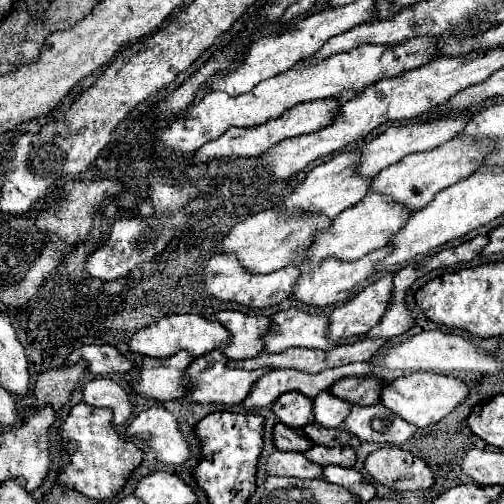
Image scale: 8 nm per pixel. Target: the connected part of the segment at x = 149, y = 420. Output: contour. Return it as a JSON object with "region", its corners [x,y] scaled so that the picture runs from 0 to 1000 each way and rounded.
{"region":[[[319,806],[284,813],[252,845],[252,865],[260,873],[272,869],[288,877],[308,897],[308,913],[319,921],[355,925],[379,905],[375,885],[351,849],[347,825]]]}

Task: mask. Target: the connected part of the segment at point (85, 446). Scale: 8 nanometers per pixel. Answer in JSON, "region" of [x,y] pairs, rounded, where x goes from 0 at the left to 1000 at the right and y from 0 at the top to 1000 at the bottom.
{"region":[[[165,798],[145,806],[133,833],[117,849],[117,865],[125,877],[145,881],[145,901],[141,917],[129,913],[113,944],[113,960],[145,968],[165,984],[188,992],[224,988],[284,909],[284,897],[264,877],[248,877],[232,865],[232,857],[220,845],[220,817],[212,810],[185,810]]]}

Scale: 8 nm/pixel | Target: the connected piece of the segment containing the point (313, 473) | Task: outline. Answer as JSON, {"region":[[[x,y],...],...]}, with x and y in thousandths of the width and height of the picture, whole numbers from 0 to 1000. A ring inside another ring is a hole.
{"region":[[[542,897],[526,921],[538,944],[581,944],[581,948],[633,948],[637,925],[613,917],[597,897]]]}

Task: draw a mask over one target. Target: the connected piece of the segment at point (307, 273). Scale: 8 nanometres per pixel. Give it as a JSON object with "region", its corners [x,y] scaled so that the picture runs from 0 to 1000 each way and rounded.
{"region":[[[756,492],[756,496],[744,496],[728,508],[720,508],[716,516],[704,516],[704,520],[677,520],[677,516],[645,516],[637,524],[593,524],[593,552],[581,567],[581,583],[577,591],[589,595],[589,599],[601,599],[609,607],[629,607],[629,611],[645,611],[645,607],[657,607],[665,599],[685,599],[700,571],[708,571],[720,556],[728,556],[740,540],[740,528],[760,516],[764,508],[772,504],[768,492]]]}

